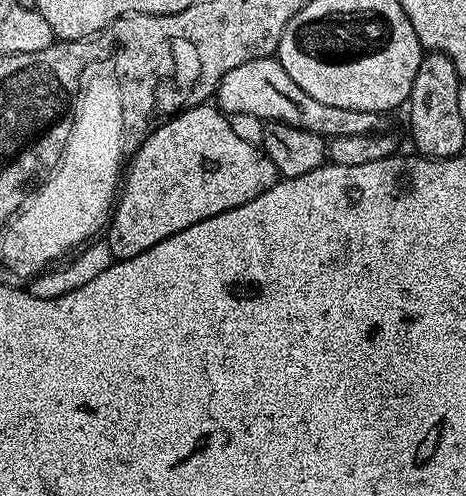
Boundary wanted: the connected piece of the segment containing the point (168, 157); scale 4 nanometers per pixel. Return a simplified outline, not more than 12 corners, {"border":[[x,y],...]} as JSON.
{"border":[[208,103],[157,124],[106,244],[121,261],[278,180]]}

